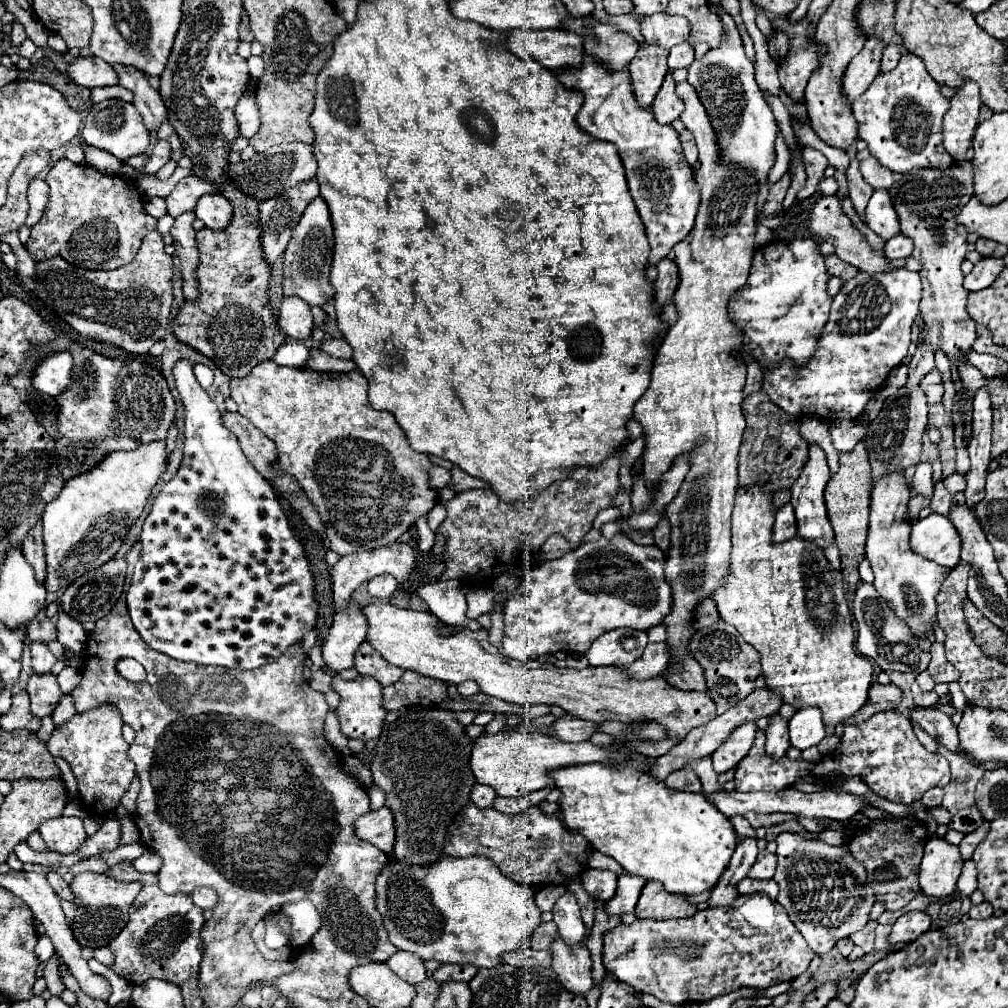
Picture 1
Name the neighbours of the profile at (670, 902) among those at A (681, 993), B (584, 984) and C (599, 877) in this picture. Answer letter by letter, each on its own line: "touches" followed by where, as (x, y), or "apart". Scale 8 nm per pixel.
A: touches (668, 918)
B: apart
C: apart

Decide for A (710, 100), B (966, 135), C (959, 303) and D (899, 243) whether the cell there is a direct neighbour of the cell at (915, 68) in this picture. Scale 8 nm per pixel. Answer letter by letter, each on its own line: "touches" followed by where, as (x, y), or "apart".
A: apart
B: touches (941, 133)
C: touches (928, 167)
D: apart

